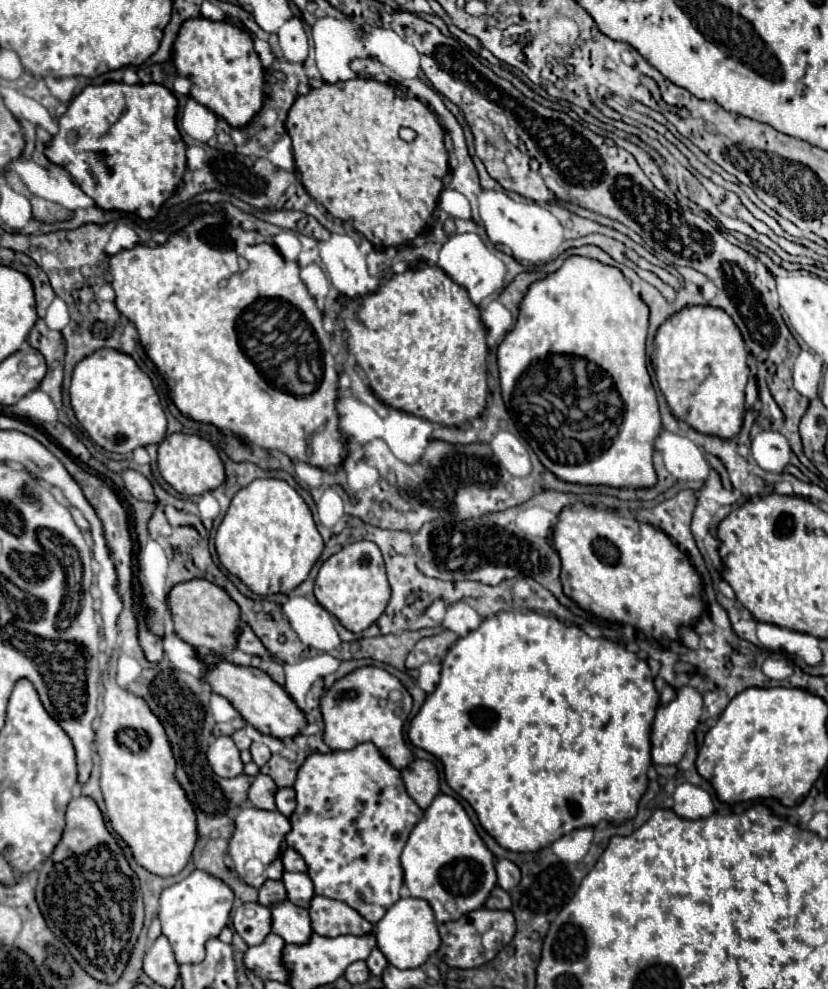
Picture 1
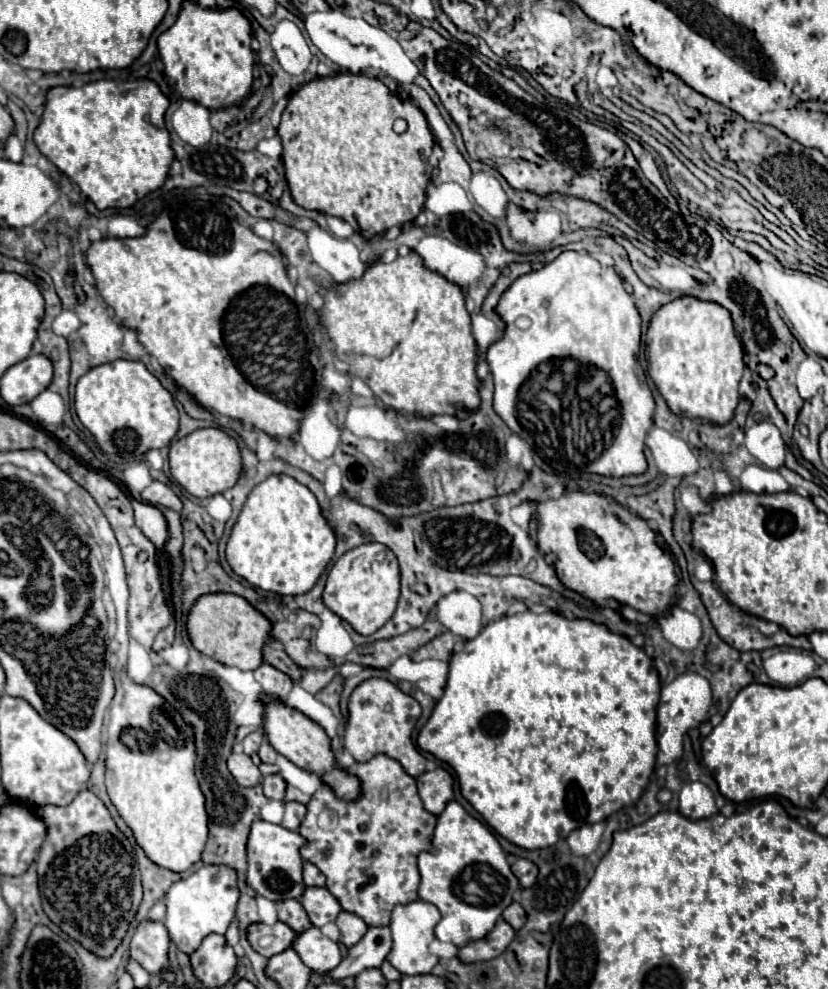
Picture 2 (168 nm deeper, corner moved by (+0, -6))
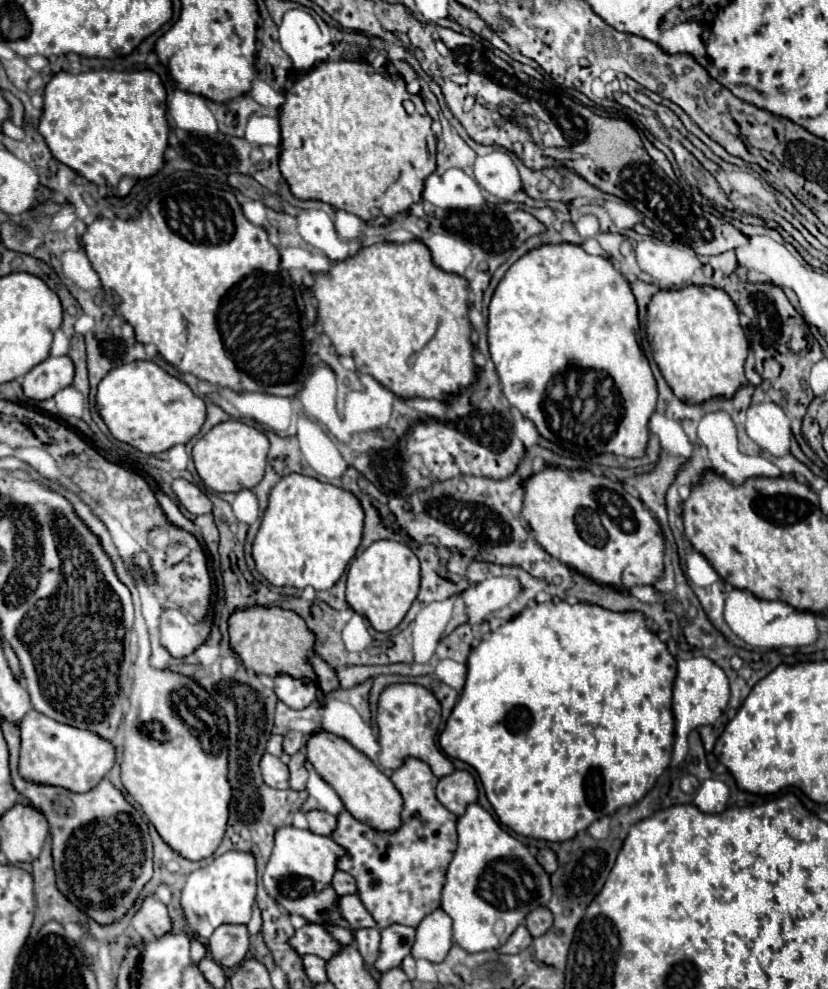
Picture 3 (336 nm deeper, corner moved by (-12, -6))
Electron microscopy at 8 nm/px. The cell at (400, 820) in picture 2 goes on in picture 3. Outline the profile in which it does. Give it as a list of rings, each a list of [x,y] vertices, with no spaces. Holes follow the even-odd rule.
[[[414,757],[404,759],[404,763],[392,771],[390,779],[404,799],[402,825],[398,829],[392,833],[378,831],[354,819],[348,811],[342,811],[336,831],[332,831],[330,837],[346,849],[336,867],[356,879],[358,897],[378,927],[390,927],[394,923],[416,927],[424,915],[440,907],[444,871],[456,849],[458,817],[436,799],[434,789],[438,777],[424,761]]]

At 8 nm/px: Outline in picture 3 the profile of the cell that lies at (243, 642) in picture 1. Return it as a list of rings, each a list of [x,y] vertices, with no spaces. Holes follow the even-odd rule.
[[[316,653],[308,655],[308,663],[314,667],[314,671],[316,671],[316,683],[318,683],[318,687],[322,689],[324,695],[328,695],[330,691],[338,689],[336,673],[334,673],[334,669],[332,669],[328,663],[324,663]]]

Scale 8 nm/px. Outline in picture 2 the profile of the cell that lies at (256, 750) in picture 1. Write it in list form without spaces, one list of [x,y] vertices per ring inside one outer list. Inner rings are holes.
[[[264,739],[264,743],[262,743],[262,747],[260,747],[258,755],[260,755],[260,759],[262,759],[264,763],[274,763],[274,761],[276,761],[276,757],[278,757],[276,749],[268,743],[268,739]]]

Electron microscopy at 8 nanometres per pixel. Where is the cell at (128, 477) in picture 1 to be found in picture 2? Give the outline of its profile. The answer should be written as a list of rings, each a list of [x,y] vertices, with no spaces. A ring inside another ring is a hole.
[[[154,481],[148,489],[144,489],[142,499],[146,499],[148,503],[152,503],[156,507],[168,507],[174,511],[182,511],[182,507],[184,507],[180,497],[174,493],[174,489],[160,481]]]

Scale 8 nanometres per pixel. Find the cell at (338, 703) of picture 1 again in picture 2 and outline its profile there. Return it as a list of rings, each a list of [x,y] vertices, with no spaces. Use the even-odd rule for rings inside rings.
[[[368,679],[354,689],[348,707],[350,707],[350,717],[344,735],[344,747],[348,753],[352,753],[356,761],[366,763],[374,755],[384,753],[388,757],[398,759],[406,769],[406,773],[410,773],[412,777],[418,777],[426,771],[426,759],[414,747],[412,741],[414,725],[422,715],[420,703],[414,697],[402,693],[394,683],[386,679]]]

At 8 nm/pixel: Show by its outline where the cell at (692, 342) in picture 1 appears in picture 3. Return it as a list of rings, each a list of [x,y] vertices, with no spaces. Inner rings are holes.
[[[684,287],[678,291],[658,291],[650,305],[646,317],[646,331],[652,348],[654,361],[662,371],[666,383],[674,391],[674,395],[690,405],[706,403],[720,395],[732,395],[740,383],[748,383],[744,375],[744,363],[748,357],[748,341],[744,329],[740,325],[740,315],[734,301],[722,289],[714,287]]]

